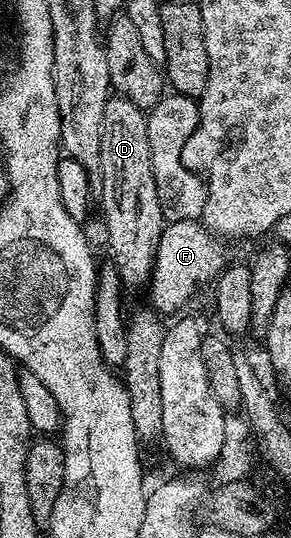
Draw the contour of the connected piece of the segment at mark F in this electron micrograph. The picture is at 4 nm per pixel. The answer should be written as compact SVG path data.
M203 221L168 222L158 240L156 263L152 266L150 285L147 287L152 297L151 309L160 316L182 309L203 282L215 279L224 269L229 258L228 250L223 245L227 246Z

